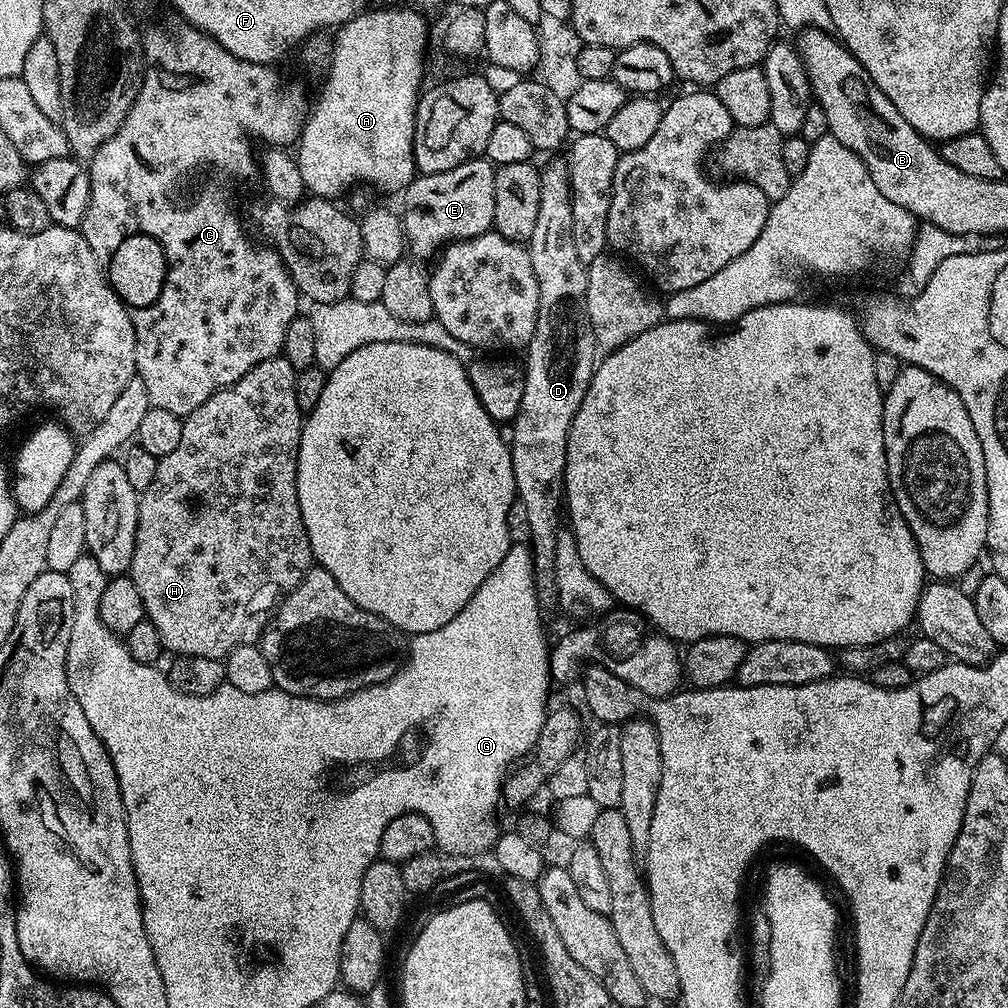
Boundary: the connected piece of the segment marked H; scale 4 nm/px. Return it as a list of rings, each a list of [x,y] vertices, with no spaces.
[[[297,315],[296,320],[290,322],[290,330],[286,330],[283,353],[274,358],[266,358],[266,362],[258,362],[258,366],[246,370],[246,374],[242,374],[238,382],[234,382],[228,388],[220,388],[210,398],[206,398],[206,402],[202,402],[198,410],[183,417],[178,446],[165,456],[159,457],[154,470],[154,480],[140,496],[136,541],[126,574],[138,590],[138,598],[142,598],[144,615],[154,626],[161,645],[167,651],[169,648],[172,654],[224,660],[238,646],[256,644],[280,601],[298,587],[308,569],[313,567],[312,547],[306,534],[306,526],[302,522],[302,510],[298,506],[296,489],[296,463],[304,420],[298,406],[298,398],[294,398],[294,382],[299,369],[313,367],[315,363],[314,326],[307,315]]]

